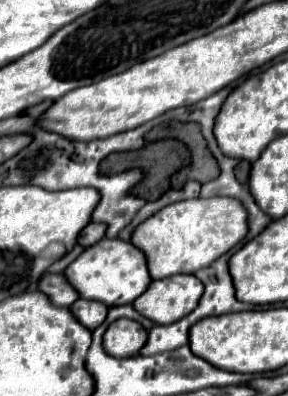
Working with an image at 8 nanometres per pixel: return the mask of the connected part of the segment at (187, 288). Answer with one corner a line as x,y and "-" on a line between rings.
174,275
170,279
152,281
150,287
132,303
132,307
158,325
174,323
188,315
204,291
194,275

